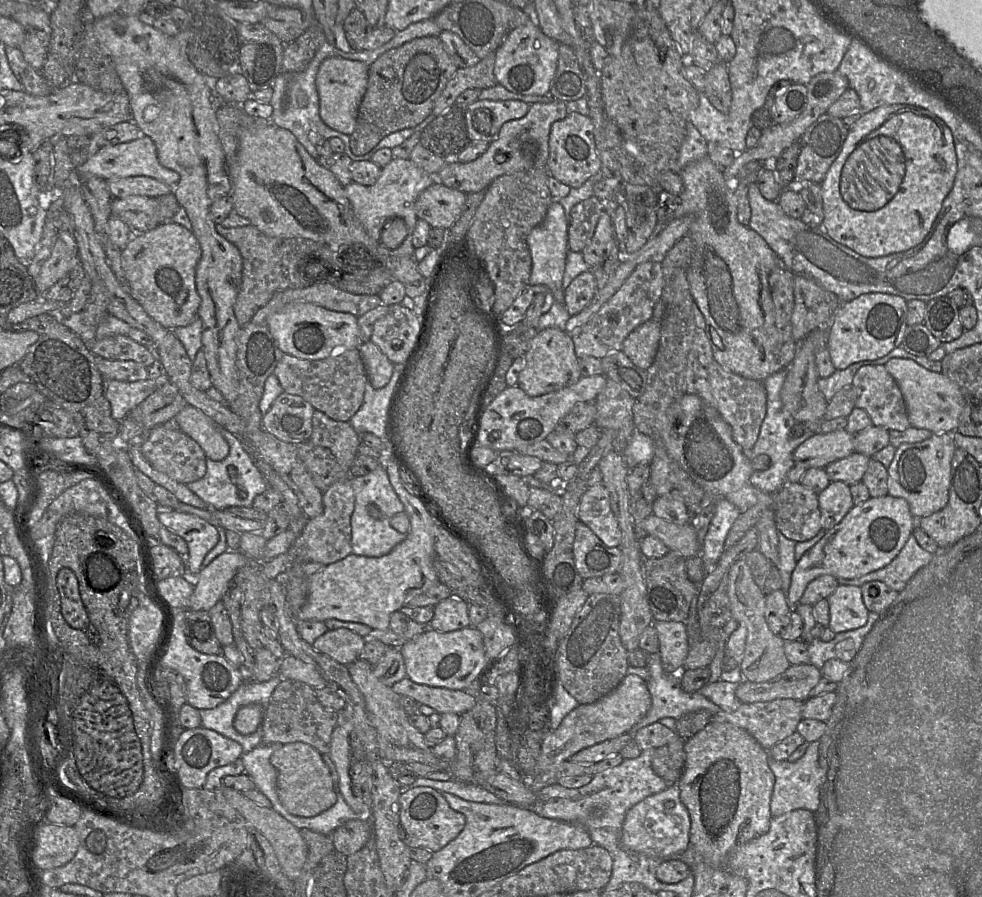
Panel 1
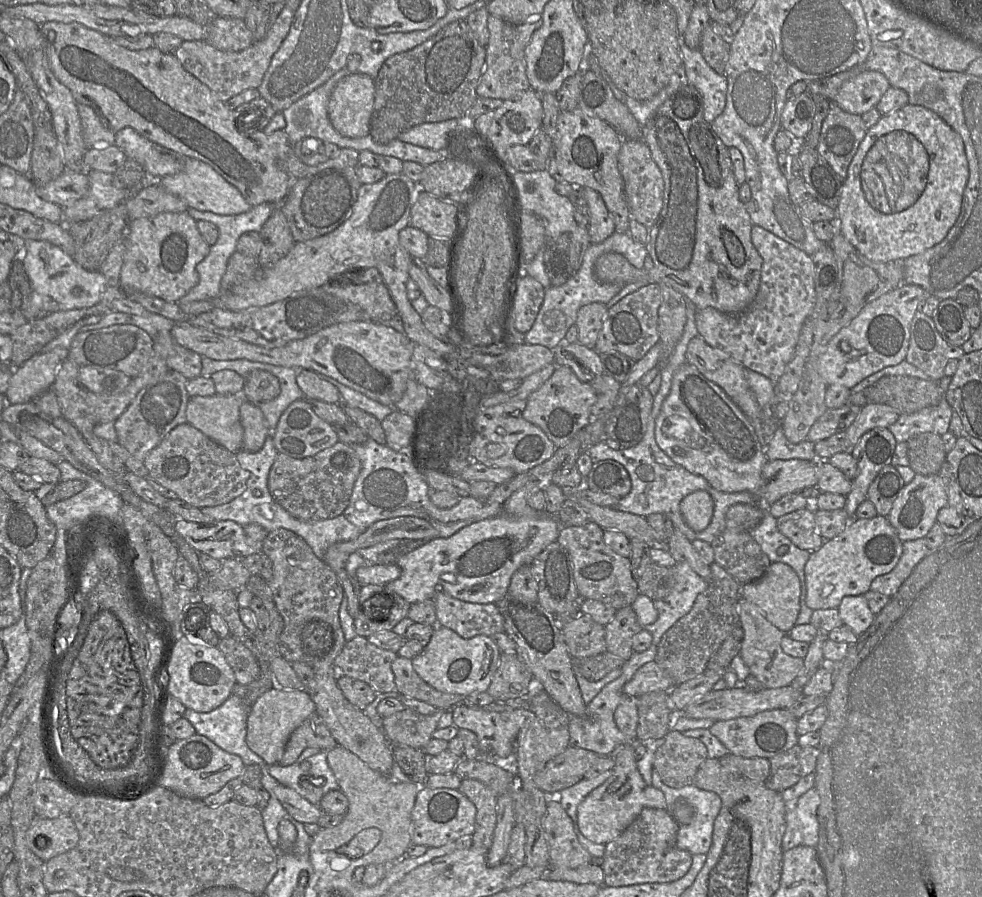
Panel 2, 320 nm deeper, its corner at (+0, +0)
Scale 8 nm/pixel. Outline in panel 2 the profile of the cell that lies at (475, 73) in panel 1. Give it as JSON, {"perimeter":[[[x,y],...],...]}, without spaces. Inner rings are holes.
{"perimeter":[[[489,15],[487,26],[490,37],[486,46],[485,68],[476,89],[478,98],[507,100],[531,89],[526,74],[525,49],[541,25],[530,20],[520,25],[513,25],[494,15]]]}

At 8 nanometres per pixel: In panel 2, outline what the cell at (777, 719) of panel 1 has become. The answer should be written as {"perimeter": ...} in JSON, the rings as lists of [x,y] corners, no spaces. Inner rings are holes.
{"perimeter":[[[775,709],[750,717],[717,721],[709,730],[732,755],[771,759],[798,744],[797,723],[798,719],[789,709]]]}

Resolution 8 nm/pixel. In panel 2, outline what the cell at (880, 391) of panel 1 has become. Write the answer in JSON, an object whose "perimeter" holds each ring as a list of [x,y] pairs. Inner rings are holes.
{"perimeter":[[[868,404],[846,430],[846,451],[852,452],[861,436],[874,428],[888,428],[899,418],[899,413],[883,404]]]}

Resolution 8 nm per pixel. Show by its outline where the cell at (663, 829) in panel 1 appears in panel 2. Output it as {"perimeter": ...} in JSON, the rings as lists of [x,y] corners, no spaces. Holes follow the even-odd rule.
{"perimeter":[[[655,769],[652,773],[652,786],[664,793],[666,810],[670,813],[678,800],[685,800],[694,808],[692,822],[679,825],[676,846],[692,855],[707,854],[712,845],[714,821],[721,809],[720,797],[694,784],[682,788],[671,788],[663,783]]]}

